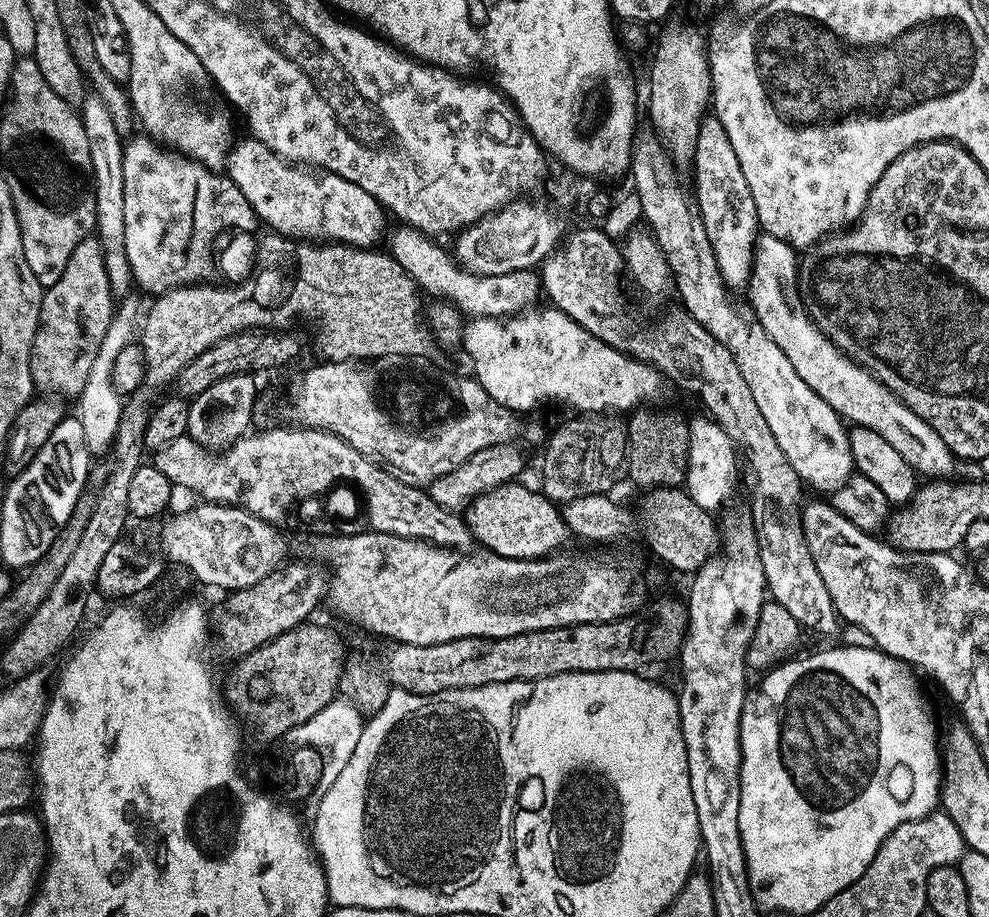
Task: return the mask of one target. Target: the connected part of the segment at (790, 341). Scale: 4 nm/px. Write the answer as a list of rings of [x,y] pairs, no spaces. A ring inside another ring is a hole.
[[[767,234],[759,237],[754,257],[754,275],[750,281],[750,289],[752,288],[750,300],[766,334],[781,348],[782,353],[792,363],[797,374],[834,411],[840,413],[845,421],[853,420],[851,422],[853,425],[872,428],[878,434],[882,434],[882,438],[886,438],[886,442],[890,442],[890,446],[894,446],[898,450],[898,454],[902,454],[902,458],[906,458],[917,469],[929,468],[932,472],[950,471],[954,456],[944,445],[944,440],[940,435],[932,429],[932,426],[918,414],[914,414],[914,410],[907,408],[903,400],[878,379],[875,372],[869,370],[865,365],[864,369],[862,365],[855,364],[834,341],[828,340],[827,334],[808,317],[808,312],[804,309],[803,302],[800,301],[800,292],[796,289],[796,256],[798,256],[797,249],[790,247],[786,242]]]

